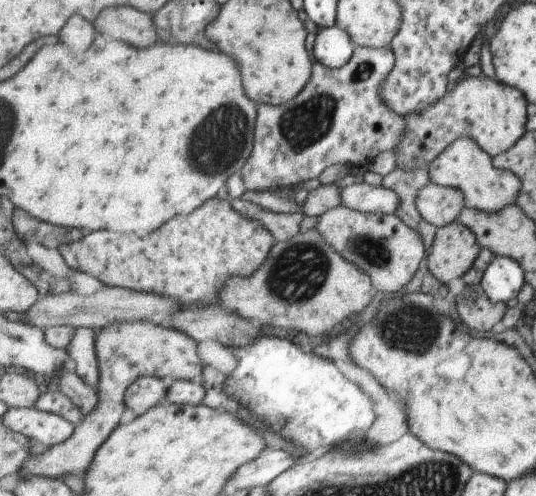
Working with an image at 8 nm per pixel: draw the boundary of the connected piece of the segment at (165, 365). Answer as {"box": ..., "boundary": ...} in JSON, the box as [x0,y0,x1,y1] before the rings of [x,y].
{"box":[21,322,210,478],"boundary":[[[117,322],[102,328],[96,337],[96,350],[100,363],[98,402],[95,409],[81,423],[76,424],[74,434],[63,443],[47,449],[42,455],[30,456],[21,476],[45,476],[61,478],[65,473],[86,477],[93,458],[123,419],[126,391],[143,376],[174,380],[197,380],[210,370],[201,359],[199,342],[188,333],[163,327],[151,322]]]}

